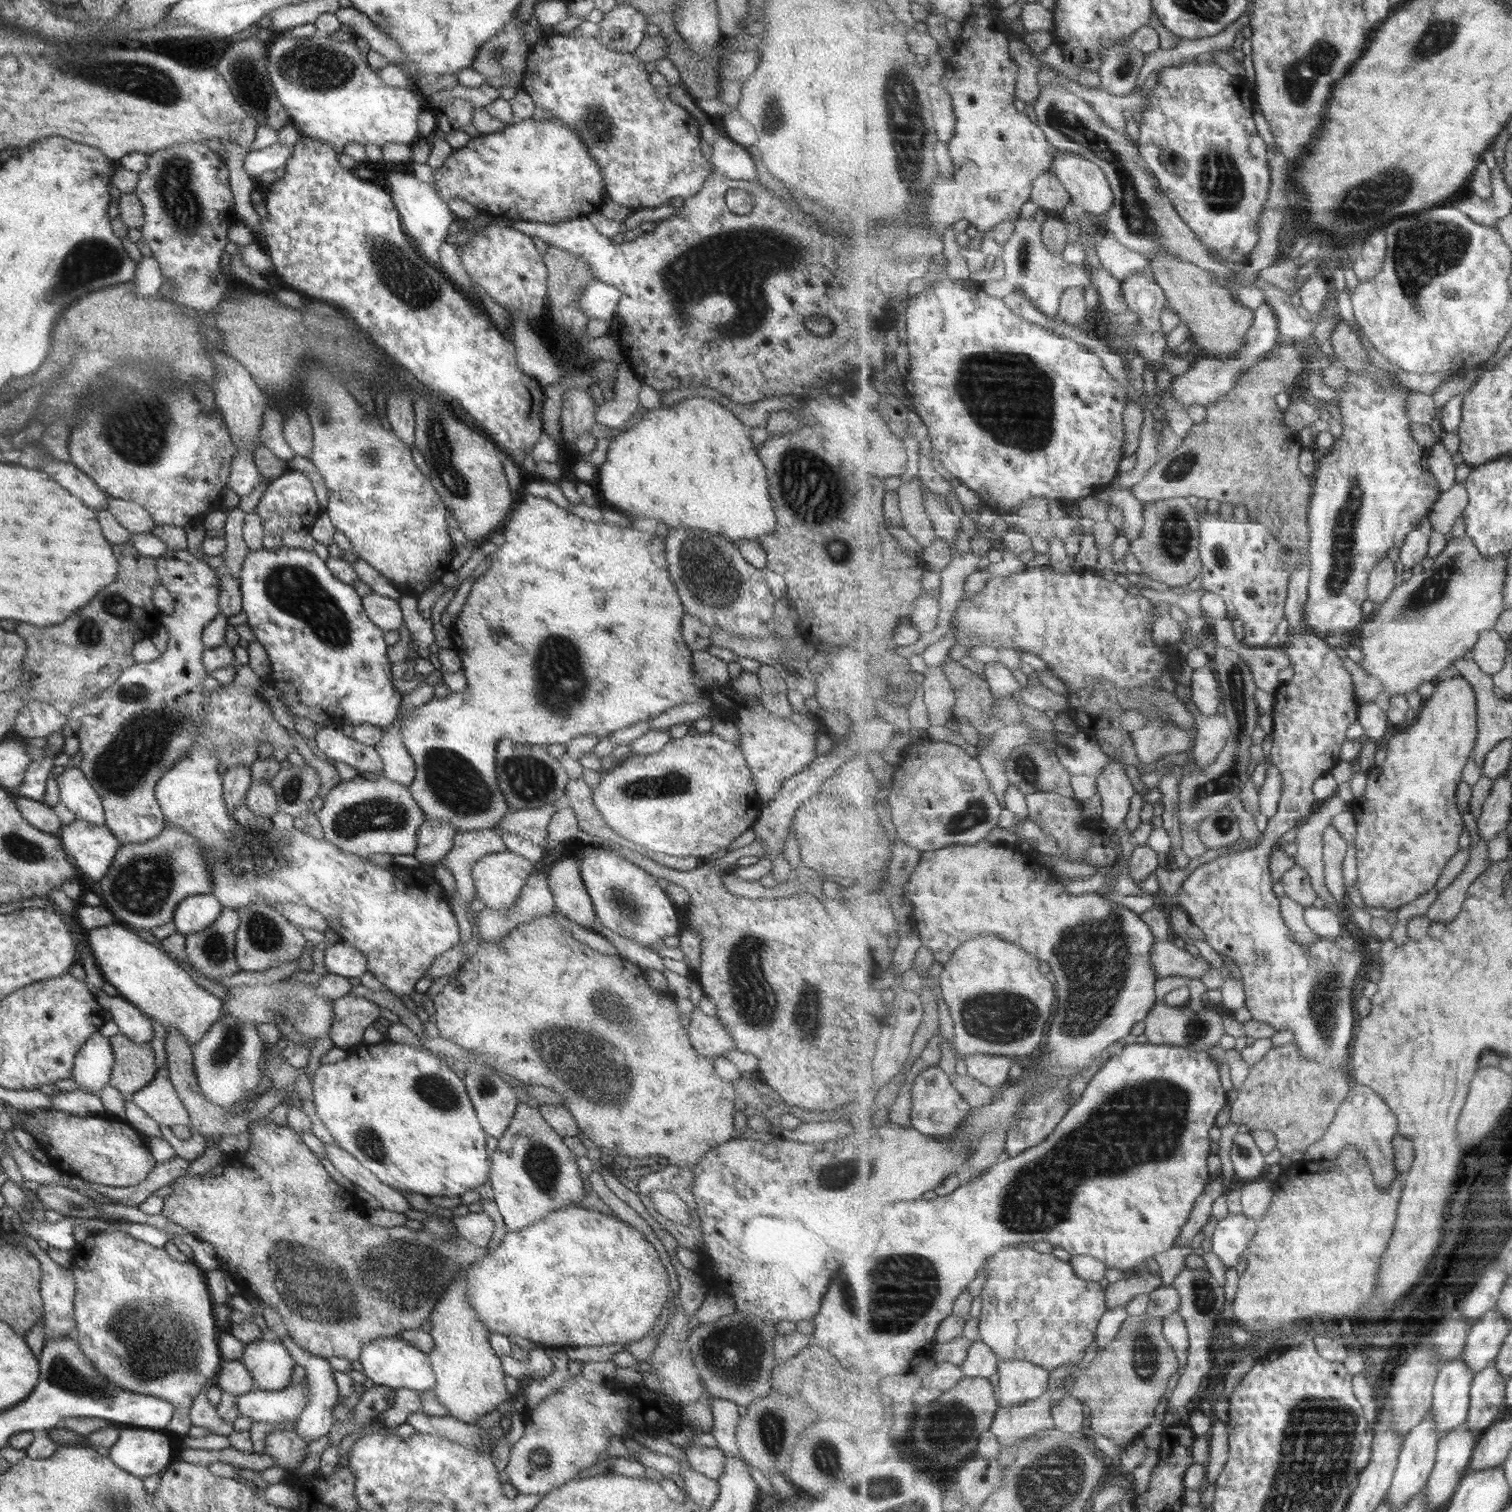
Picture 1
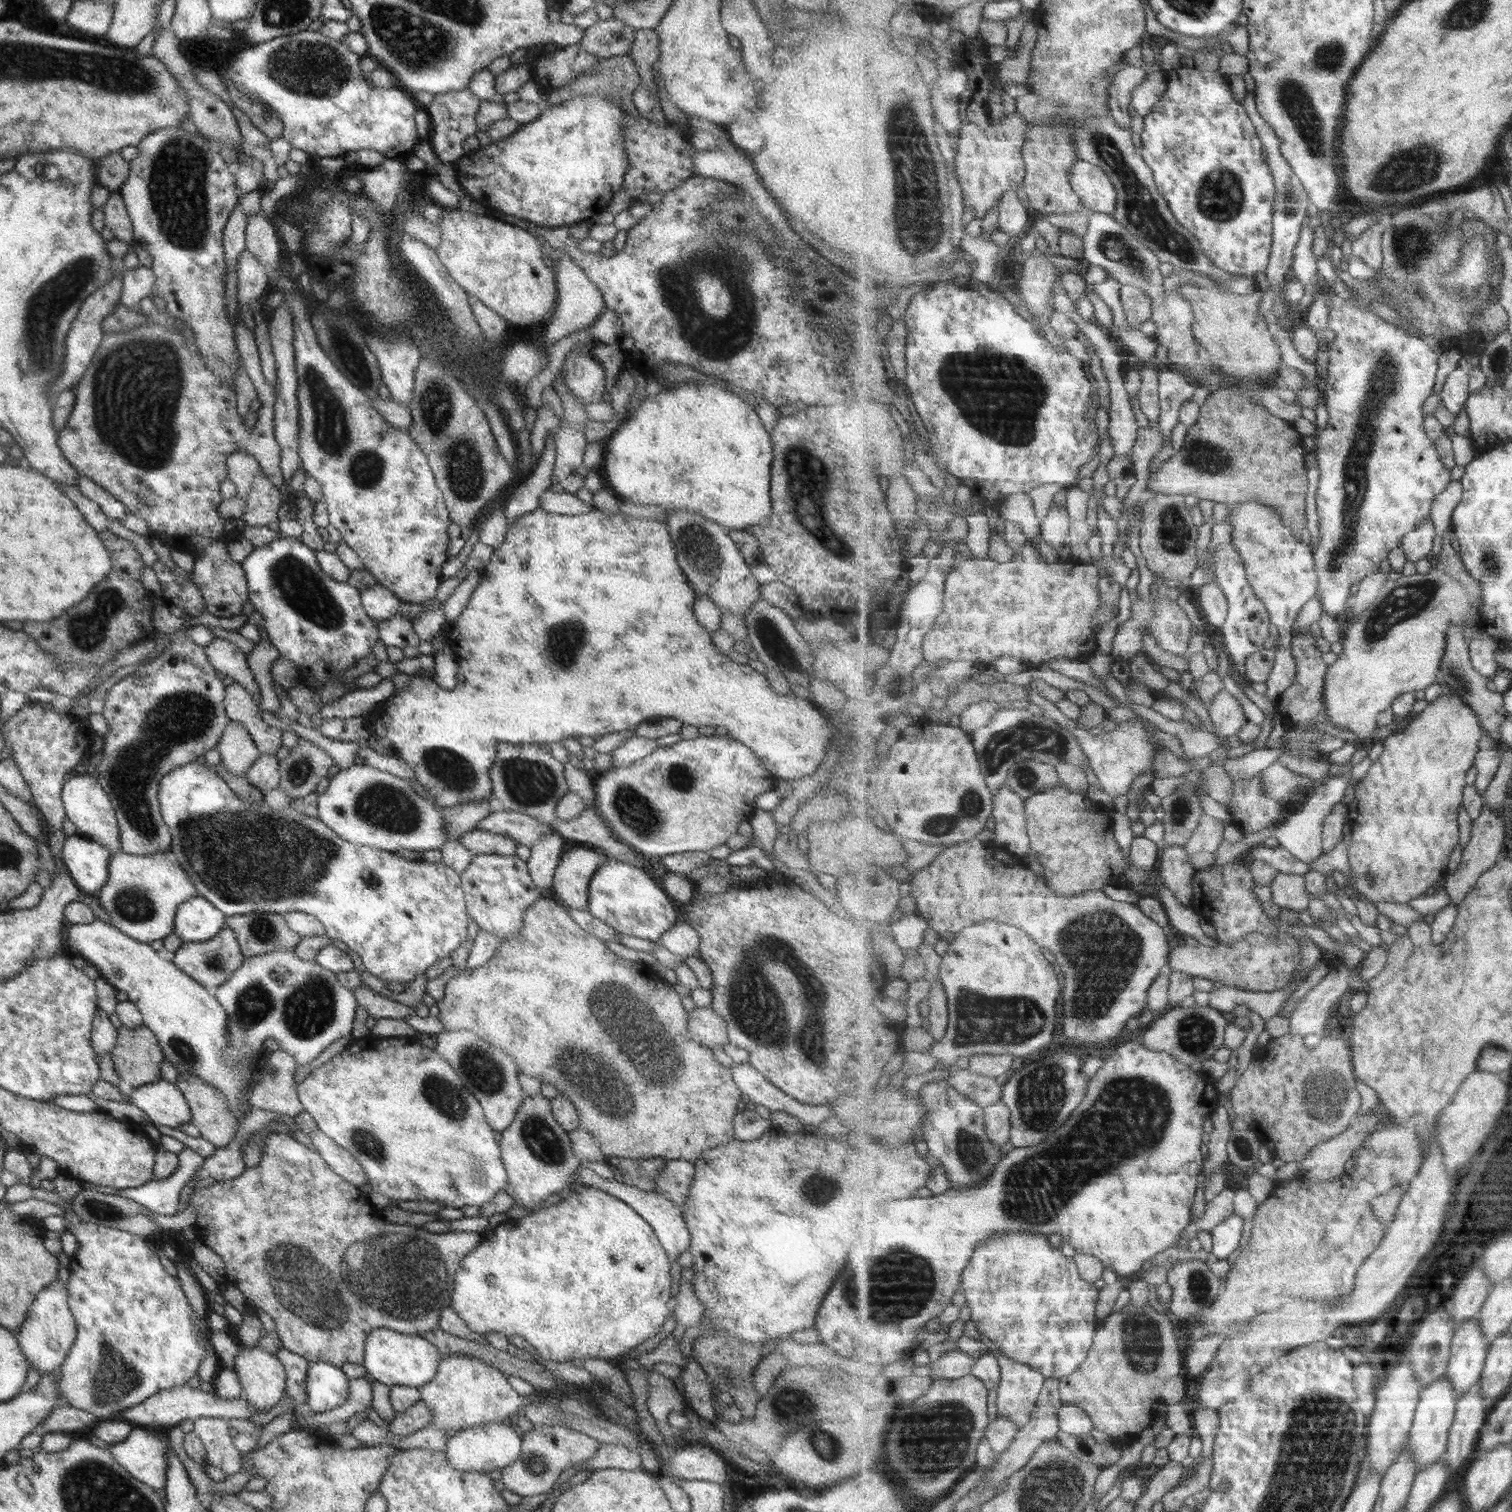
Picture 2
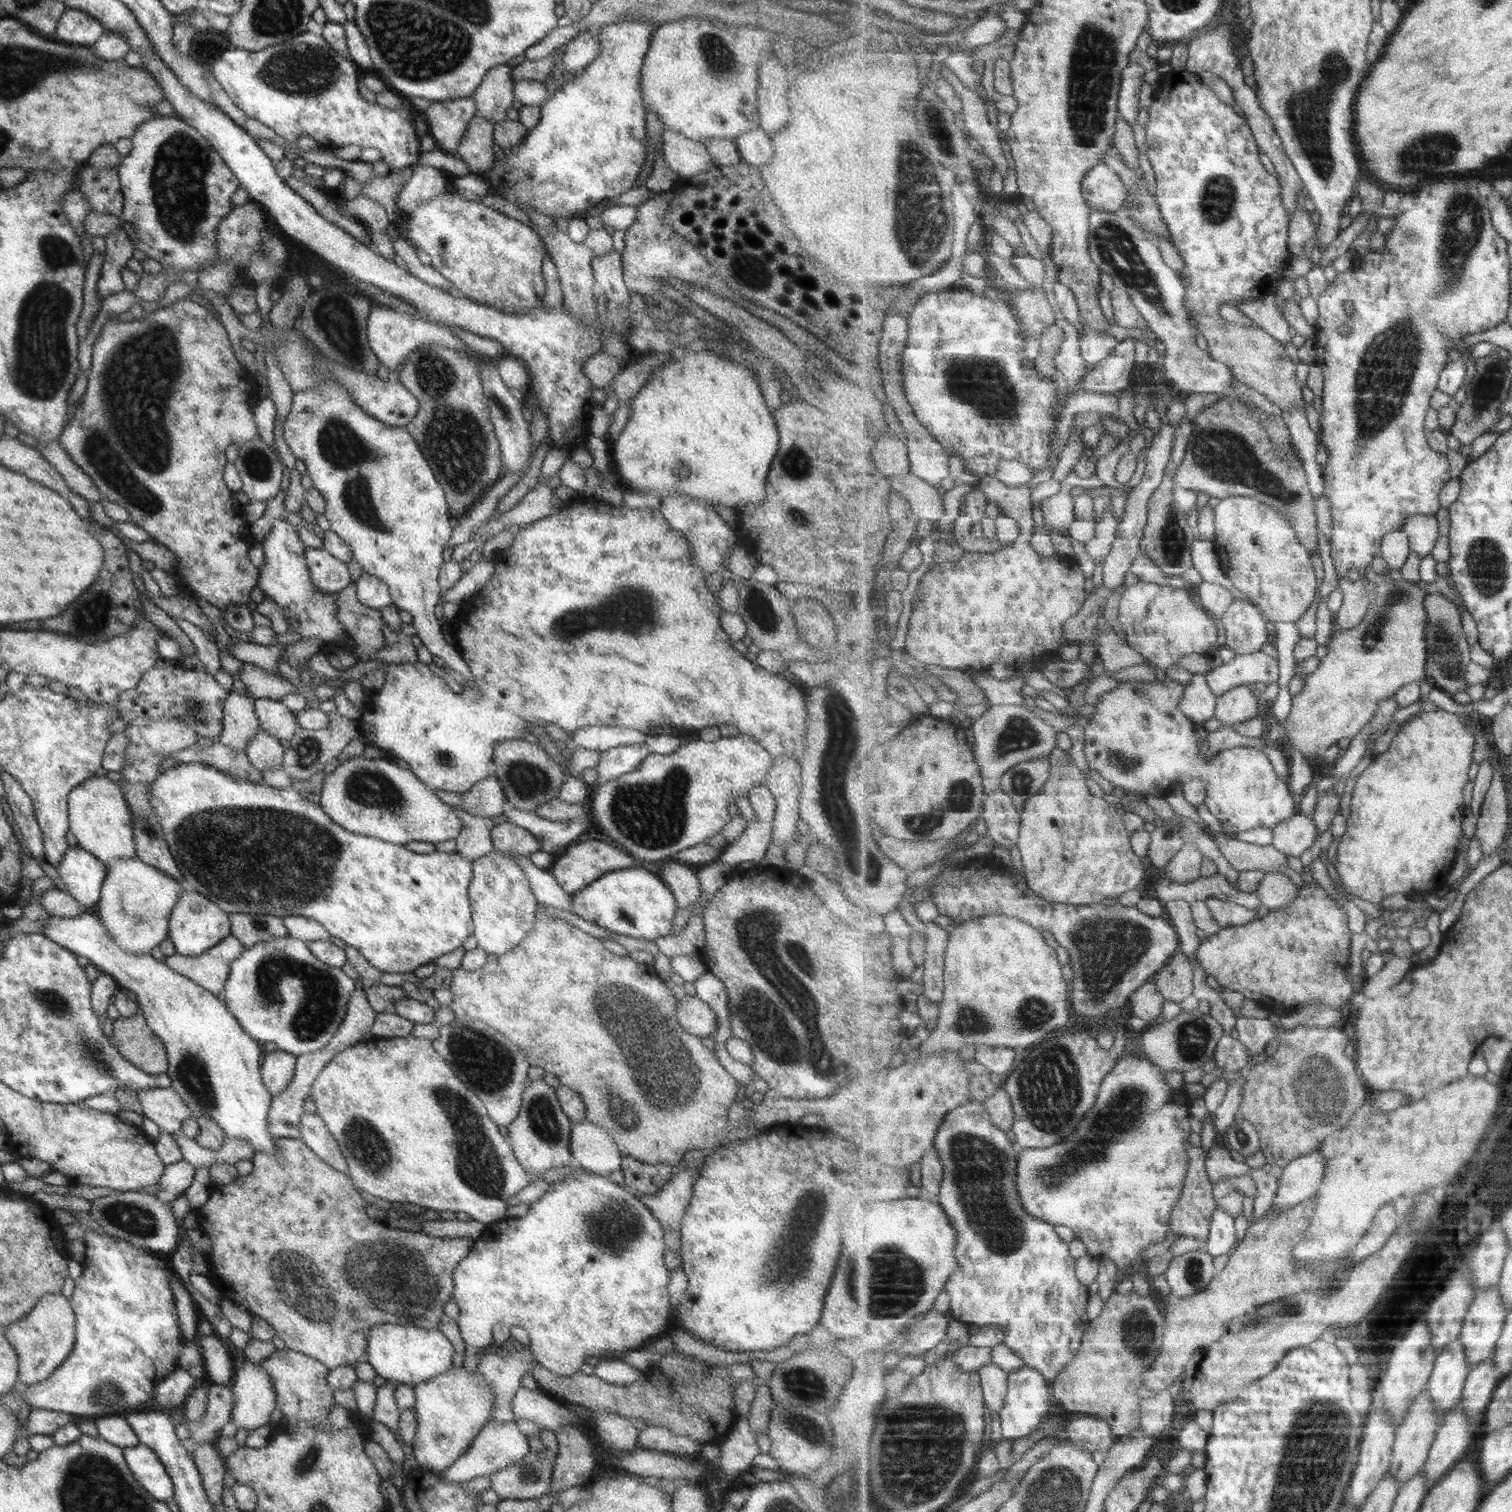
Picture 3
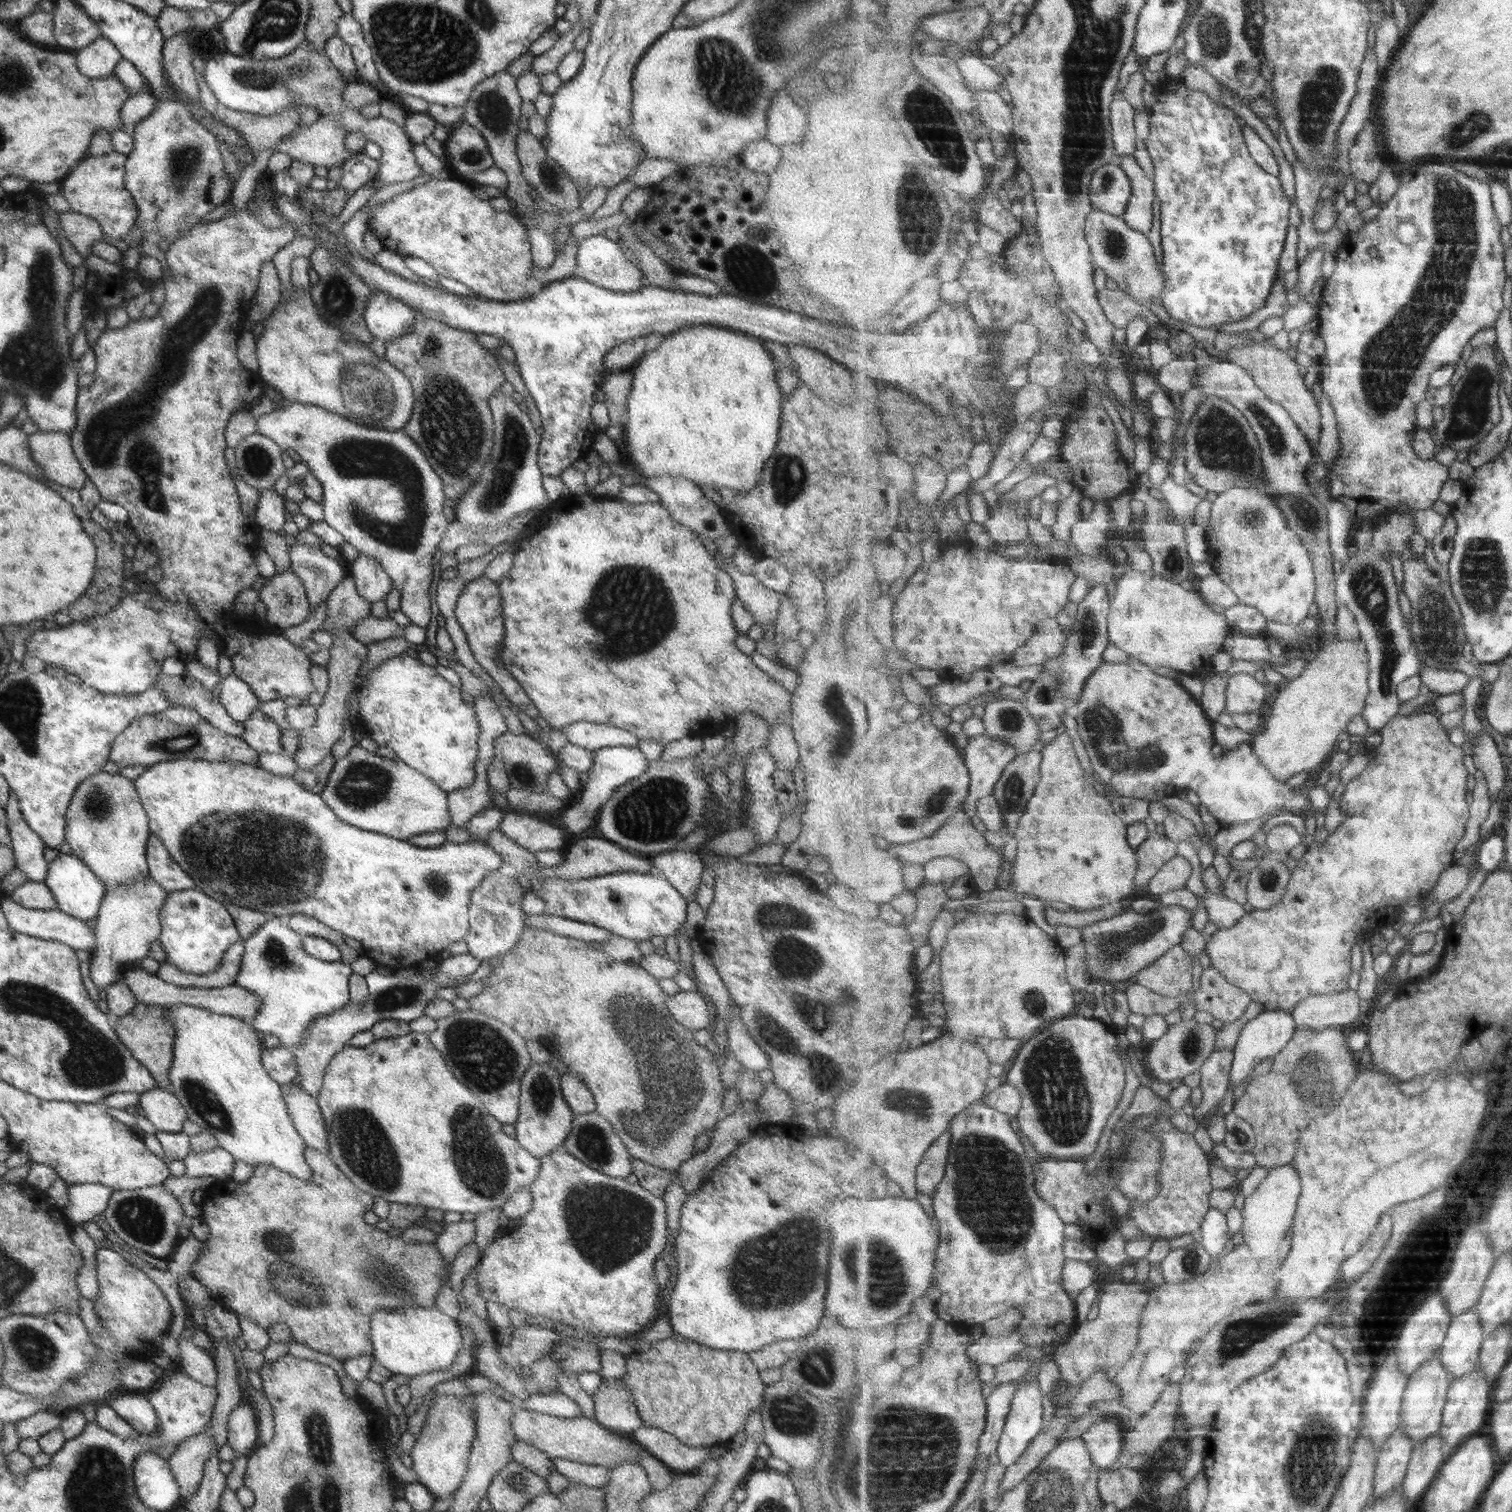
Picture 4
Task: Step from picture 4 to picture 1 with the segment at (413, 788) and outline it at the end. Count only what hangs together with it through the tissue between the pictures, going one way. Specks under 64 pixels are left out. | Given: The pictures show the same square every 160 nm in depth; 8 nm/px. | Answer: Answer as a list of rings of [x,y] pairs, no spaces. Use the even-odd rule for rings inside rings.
[[[366,775],[339,782],[322,799],[322,806],[314,820],[321,825],[323,838],[343,852],[367,858],[373,854],[412,854],[415,848],[415,831],[425,820],[421,809],[411,798],[408,787],[399,786],[382,775]],[[558,801],[553,805],[540,806],[539,808],[509,810],[502,821],[496,824],[495,831],[521,835],[533,844],[544,848],[548,822],[551,820],[552,814],[563,804],[564,801]]]

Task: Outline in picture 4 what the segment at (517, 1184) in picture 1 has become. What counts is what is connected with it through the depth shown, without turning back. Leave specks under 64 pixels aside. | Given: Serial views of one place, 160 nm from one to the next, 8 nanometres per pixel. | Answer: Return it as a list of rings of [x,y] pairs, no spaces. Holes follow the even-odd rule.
[[[530,1063],[520,1078],[518,1116],[512,1124],[519,1146],[536,1159],[563,1148],[564,1140],[572,1127],[573,1115],[560,1091],[560,1076],[548,1063]]]

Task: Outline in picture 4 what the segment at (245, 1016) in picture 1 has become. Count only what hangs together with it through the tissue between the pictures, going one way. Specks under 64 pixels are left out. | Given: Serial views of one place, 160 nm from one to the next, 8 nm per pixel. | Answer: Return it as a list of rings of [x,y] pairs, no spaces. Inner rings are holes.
[[[268,915],[265,924],[259,930],[249,935],[242,941],[244,951],[240,956],[241,966],[237,972],[237,978],[233,984],[241,986],[241,989],[253,993],[259,999],[257,1014],[252,1017],[249,1023],[251,1029],[259,1036],[271,1035],[277,1038],[280,1047],[290,1049],[305,1039],[305,1033],[309,1029],[312,1020],[319,1015],[327,1015],[333,1011],[339,1011],[349,1001],[348,983],[352,971],[347,963],[324,962],[316,959],[303,950],[300,935],[293,932],[285,923],[284,919]]]

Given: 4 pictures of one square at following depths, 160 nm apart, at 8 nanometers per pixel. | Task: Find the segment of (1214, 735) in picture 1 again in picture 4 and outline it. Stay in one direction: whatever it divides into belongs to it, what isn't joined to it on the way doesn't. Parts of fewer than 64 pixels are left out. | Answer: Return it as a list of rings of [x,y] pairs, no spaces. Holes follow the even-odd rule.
[[[1237,673],[1231,676],[1226,690],[1226,712],[1247,714],[1258,711],[1267,700],[1267,690],[1253,674]]]

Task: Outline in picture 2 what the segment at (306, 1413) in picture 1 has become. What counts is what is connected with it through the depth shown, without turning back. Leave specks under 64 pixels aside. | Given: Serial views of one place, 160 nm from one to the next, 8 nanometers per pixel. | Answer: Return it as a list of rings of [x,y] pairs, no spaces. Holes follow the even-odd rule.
[[[323,1361],[308,1362],[304,1403],[316,1414],[331,1410],[348,1397],[348,1381],[340,1367]]]

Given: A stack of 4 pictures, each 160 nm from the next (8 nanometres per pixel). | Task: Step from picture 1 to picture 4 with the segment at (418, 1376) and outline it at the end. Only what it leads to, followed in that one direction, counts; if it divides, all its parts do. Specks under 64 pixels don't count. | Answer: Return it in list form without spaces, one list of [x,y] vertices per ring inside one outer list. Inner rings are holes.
[[[432,1306],[398,1307],[379,1310],[371,1315],[370,1335],[372,1358],[391,1374],[413,1376],[449,1370],[459,1347],[461,1335],[456,1320]]]

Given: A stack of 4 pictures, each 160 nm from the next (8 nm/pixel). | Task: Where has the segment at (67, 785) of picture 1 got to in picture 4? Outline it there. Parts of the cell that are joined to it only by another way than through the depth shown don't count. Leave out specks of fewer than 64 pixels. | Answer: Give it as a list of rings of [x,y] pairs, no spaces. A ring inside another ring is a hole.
[[[99,771],[82,780],[65,812],[65,842],[106,890],[121,883],[138,881],[148,874],[145,843],[149,833],[148,818],[132,780],[119,774]]]

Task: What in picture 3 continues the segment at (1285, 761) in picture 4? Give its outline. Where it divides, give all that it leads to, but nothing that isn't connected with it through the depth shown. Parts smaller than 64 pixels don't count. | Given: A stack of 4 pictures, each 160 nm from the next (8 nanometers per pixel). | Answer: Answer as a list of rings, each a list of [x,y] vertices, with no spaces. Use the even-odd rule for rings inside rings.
[[[1370,568],[1367,577],[1376,584],[1376,603],[1368,609],[1357,628],[1337,628],[1333,639],[1327,644],[1327,654],[1320,659],[1320,667],[1307,675],[1305,688],[1294,696],[1291,711],[1283,723],[1285,735],[1309,761],[1314,758],[1315,752],[1319,754],[1337,741],[1354,739],[1375,716],[1379,701],[1392,696],[1405,684],[1429,680],[1426,674],[1428,650],[1425,627],[1428,612],[1425,599],[1430,587],[1420,581],[1393,580],[1389,574],[1377,574]]]

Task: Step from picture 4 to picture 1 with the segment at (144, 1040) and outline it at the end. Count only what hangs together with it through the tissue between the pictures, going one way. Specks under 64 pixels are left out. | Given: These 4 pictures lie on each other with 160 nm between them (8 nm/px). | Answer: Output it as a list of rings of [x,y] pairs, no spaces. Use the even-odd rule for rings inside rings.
[[[115,1035],[108,1038],[114,1063],[107,1084],[122,1095],[131,1095],[153,1080],[157,1068],[153,1063],[151,1044],[137,1045]]]

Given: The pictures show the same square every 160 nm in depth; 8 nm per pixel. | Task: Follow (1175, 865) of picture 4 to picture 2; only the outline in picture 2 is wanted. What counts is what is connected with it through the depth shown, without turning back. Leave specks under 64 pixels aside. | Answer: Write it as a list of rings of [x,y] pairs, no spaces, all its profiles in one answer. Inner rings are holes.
[[[1204,814],[1200,818],[1199,826],[1194,830],[1189,842],[1184,846],[1189,855],[1203,852],[1215,853],[1223,842],[1225,823],[1215,816]]]

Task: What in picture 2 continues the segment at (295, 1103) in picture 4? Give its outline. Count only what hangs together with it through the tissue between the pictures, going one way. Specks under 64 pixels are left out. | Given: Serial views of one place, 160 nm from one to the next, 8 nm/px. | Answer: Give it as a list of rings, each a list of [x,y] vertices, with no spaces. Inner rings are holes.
[[[316,1127],[305,1134],[309,1137],[311,1144],[315,1147],[317,1154],[325,1161],[325,1164],[343,1180],[354,1187],[366,1184],[366,1174],[359,1163],[333,1140],[327,1138]]]

